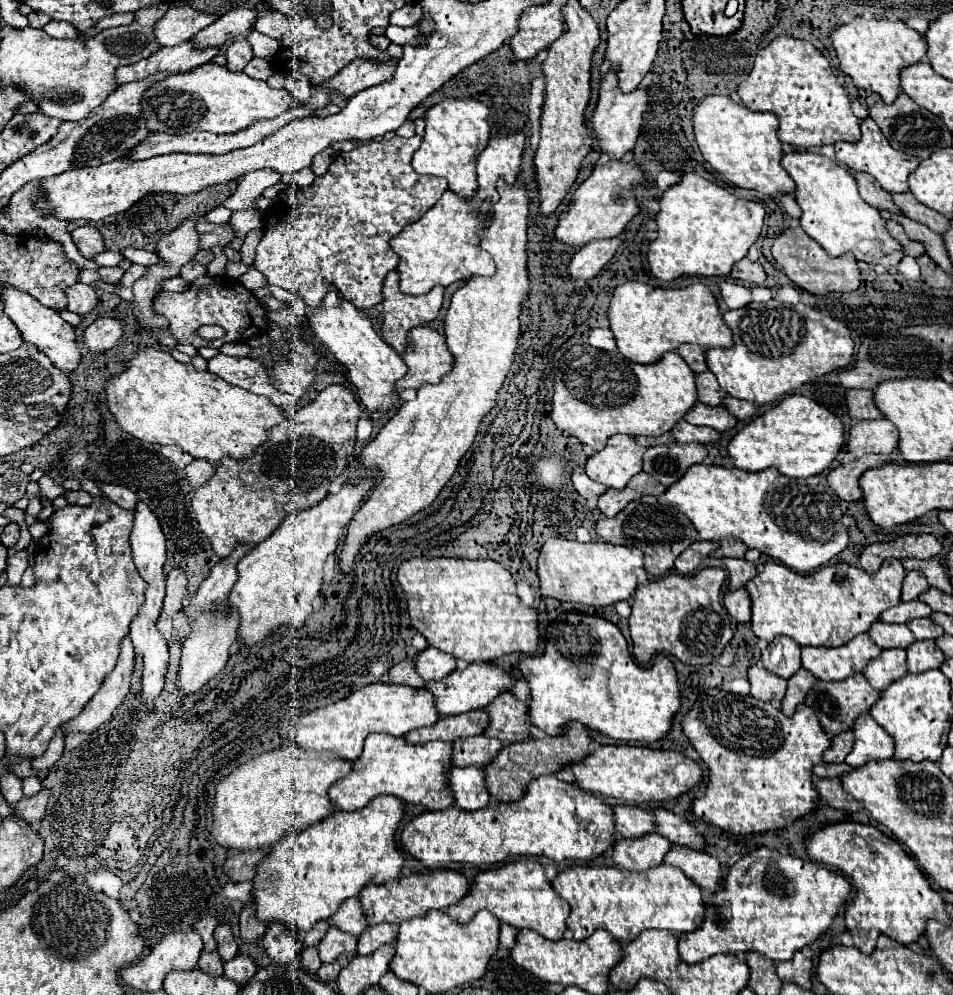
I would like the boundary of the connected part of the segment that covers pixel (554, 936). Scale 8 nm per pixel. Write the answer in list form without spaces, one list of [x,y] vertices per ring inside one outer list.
[[[518,860],[478,874],[468,896],[448,908],[448,916],[452,916],[460,924],[468,924],[478,910],[490,910],[500,922],[506,922],[518,930],[530,928],[548,940],[560,940],[566,932],[570,906],[566,904],[566,900],[562,900],[562,896],[554,892],[550,880],[544,874],[544,868],[538,862]]]

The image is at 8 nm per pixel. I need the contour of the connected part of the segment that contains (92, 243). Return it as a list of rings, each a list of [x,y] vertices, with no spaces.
[[[80,226],[80,228],[76,228],[72,232],[72,240],[78,246],[80,254],[84,258],[88,258],[88,260],[92,260],[96,254],[100,254],[100,252],[106,250],[102,234],[94,226]]]

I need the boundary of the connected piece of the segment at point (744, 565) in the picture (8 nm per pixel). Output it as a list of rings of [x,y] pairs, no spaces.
[[[724,558],[724,566],[728,568],[728,574],[730,574],[728,590],[738,590],[738,588],[742,588],[748,580],[752,580],[752,578],[758,574],[758,572],[756,572],[756,564],[748,562],[748,560]]]

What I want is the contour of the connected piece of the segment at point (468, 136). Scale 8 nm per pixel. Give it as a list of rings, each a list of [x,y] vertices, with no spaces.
[[[448,98],[440,104],[432,106],[426,112],[426,134],[422,140],[422,146],[414,154],[412,166],[418,174],[432,174],[442,176],[448,180],[448,186],[454,194],[458,194],[464,200],[470,200],[476,190],[476,158],[486,148],[486,142],[490,138],[490,124],[488,124],[488,108],[474,100],[456,100]]]

